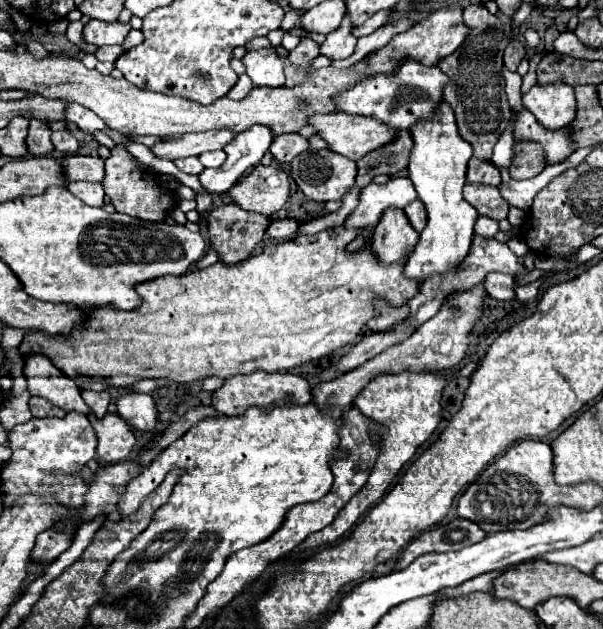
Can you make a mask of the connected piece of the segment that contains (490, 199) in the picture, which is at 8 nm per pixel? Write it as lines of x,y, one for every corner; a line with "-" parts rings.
466,184
464,198
470,202
480,216
488,216
492,220
504,220
508,216
508,202
502,198
500,190
484,184

